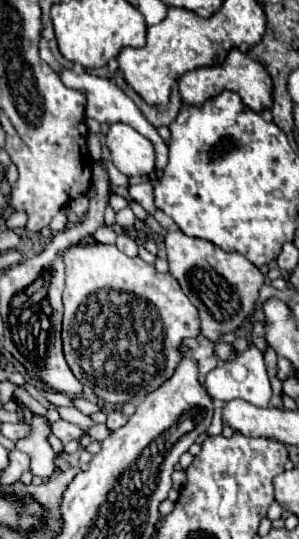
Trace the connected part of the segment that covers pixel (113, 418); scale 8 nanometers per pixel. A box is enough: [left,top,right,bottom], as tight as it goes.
[106,411,128,431]

